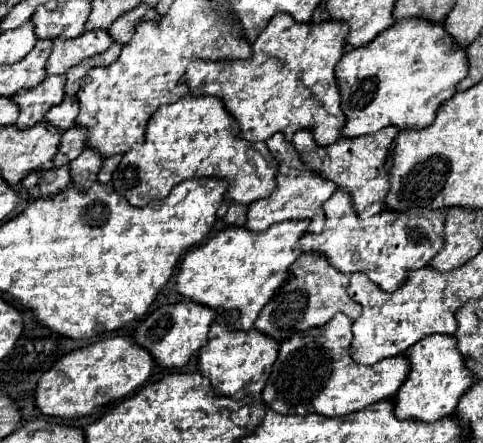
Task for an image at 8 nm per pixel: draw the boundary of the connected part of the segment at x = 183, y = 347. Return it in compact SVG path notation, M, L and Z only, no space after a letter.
M180 300L176 304L160 306L138 326L136 342L156 358L160 368L180 368L190 360L194 352L198 352L208 342L208 332L214 318L216 310L192 300Z

